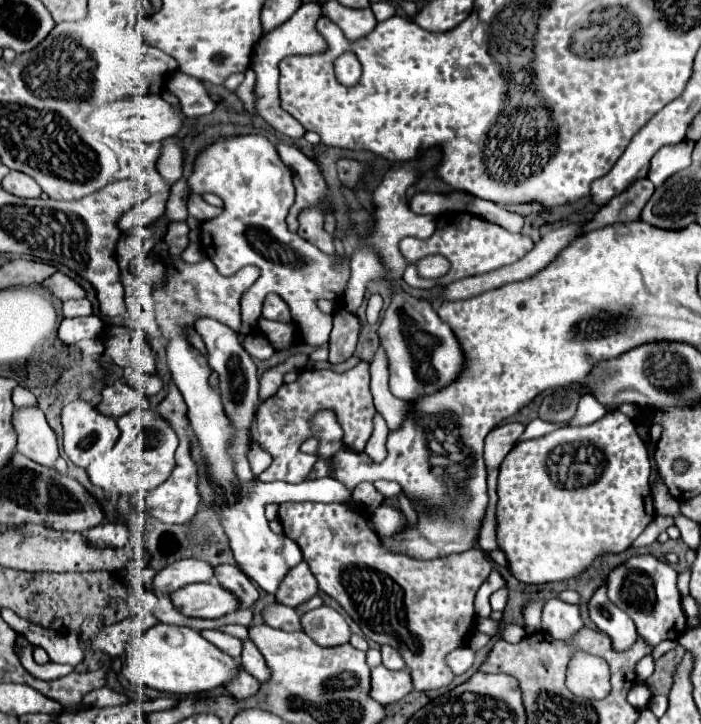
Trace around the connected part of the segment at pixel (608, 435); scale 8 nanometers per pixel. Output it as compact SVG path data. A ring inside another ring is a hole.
M611 411L605 419L585 427L557 429L545 437L521 441L501 463L497 477L497 545L507 557L509 571L523 583L561 581L585 571L599 553L619 553L627 549L655 517L653 497L647 485L647 445L639 439L635 423ZM595 433L599 439L595 441ZM581 451L599 451L581 461ZM571 471L583 483L571 483Z

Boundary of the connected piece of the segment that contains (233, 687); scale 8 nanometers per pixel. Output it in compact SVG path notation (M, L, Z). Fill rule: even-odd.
M239 665L239 675L235 675L231 683L227 683L227 691L235 697L249 697L257 693L257 689L259 689L259 681L253 675L245 675L241 665Z

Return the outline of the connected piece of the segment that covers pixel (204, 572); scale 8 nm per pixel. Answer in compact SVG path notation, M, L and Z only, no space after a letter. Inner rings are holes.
M185 559L159 571L153 577L153 589L169 595L185 585L211 581L211 577L213 577L213 567L209 567L209 563L203 563L199 559Z

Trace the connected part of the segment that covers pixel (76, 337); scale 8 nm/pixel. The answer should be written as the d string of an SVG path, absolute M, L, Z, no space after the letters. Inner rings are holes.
M95 315L63 319L59 325L59 339L65 345L77 343L81 339L99 339L103 335L103 321Z

